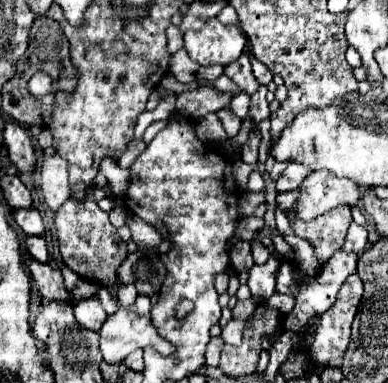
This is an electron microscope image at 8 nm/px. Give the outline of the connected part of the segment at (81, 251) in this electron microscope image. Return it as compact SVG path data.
M88 188L84 200L76 200L70 196L58 210L56 210L56 232L58 232L58 246L64 264L74 270L80 278L88 282L100 282L106 288L118 286L116 268L128 256L126 242L120 240L116 228L110 224L108 214L98 208L96 204L96 190Z

